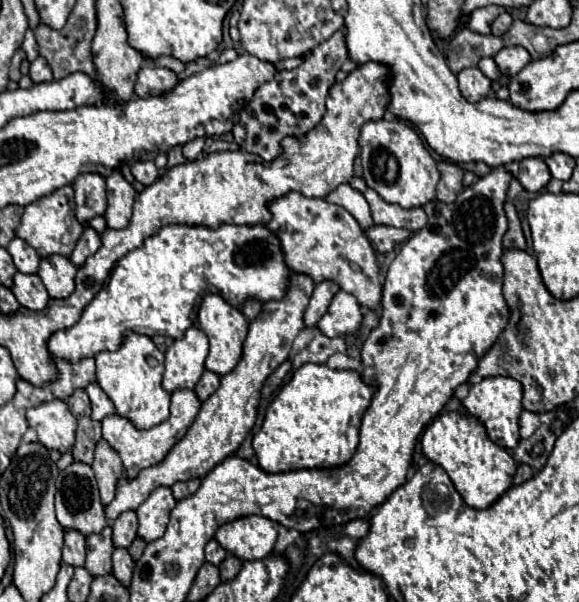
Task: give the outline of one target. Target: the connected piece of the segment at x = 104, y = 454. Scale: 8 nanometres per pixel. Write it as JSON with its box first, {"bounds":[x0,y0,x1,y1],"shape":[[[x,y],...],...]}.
{"bounds":[93,438,123,506],"shape":[[[103,438],[95,446],[93,470],[99,482],[103,506],[107,506],[115,498],[115,488],[117,488],[117,480],[123,474],[123,464],[119,462],[119,454],[115,454],[115,450],[111,450],[111,446],[107,446],[107,440]]]}

